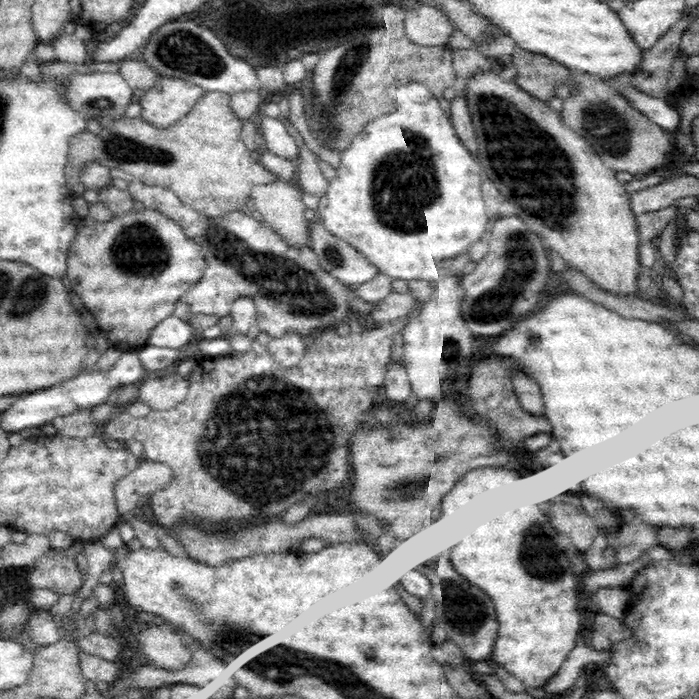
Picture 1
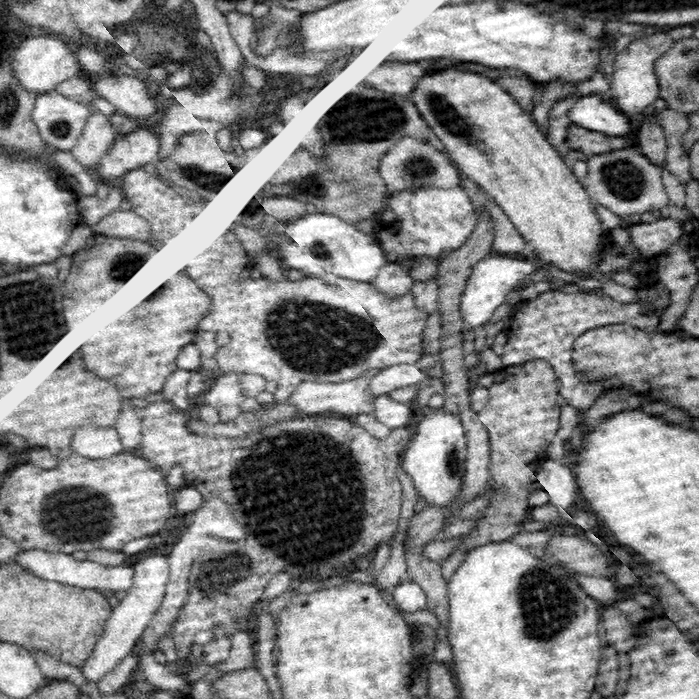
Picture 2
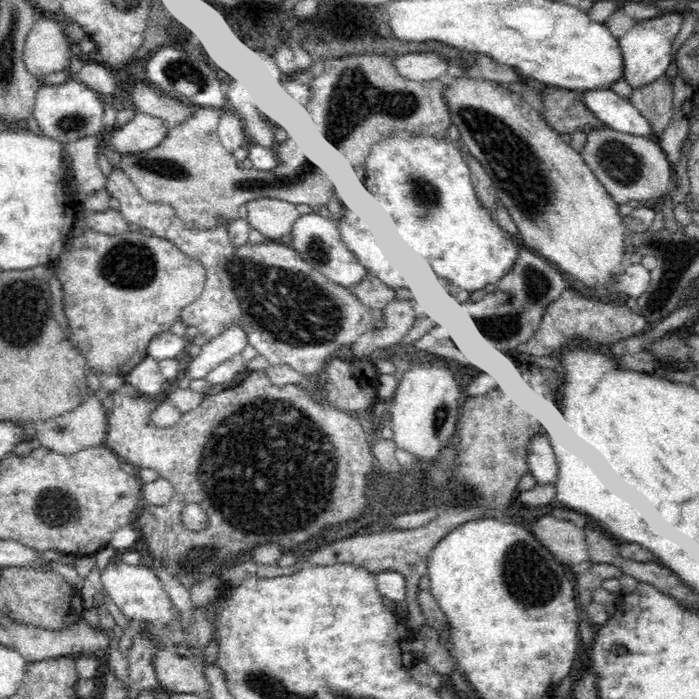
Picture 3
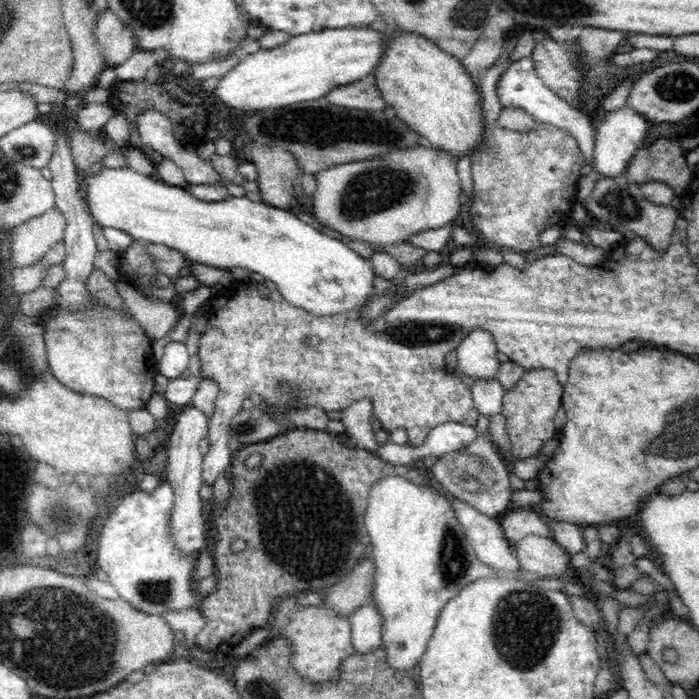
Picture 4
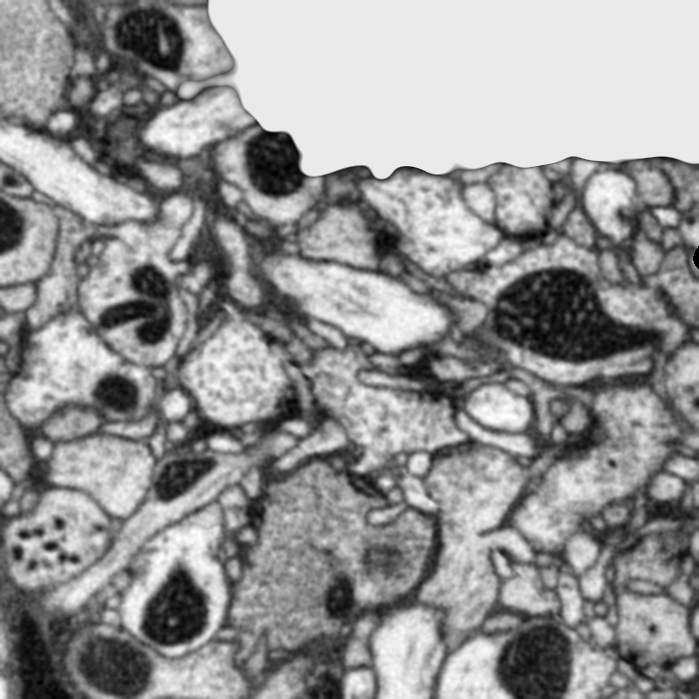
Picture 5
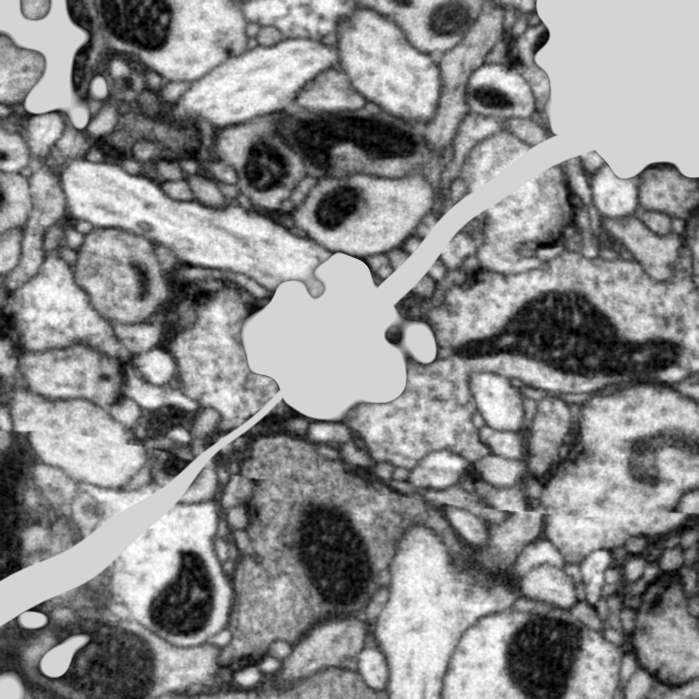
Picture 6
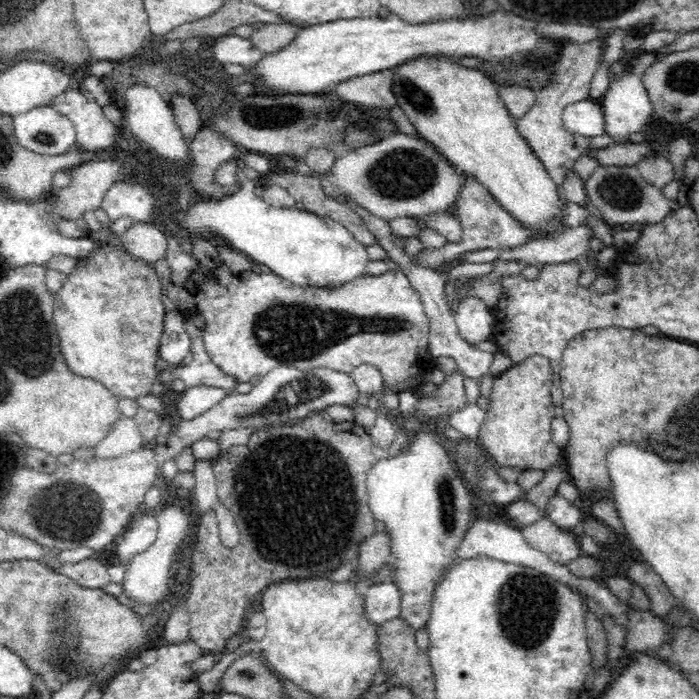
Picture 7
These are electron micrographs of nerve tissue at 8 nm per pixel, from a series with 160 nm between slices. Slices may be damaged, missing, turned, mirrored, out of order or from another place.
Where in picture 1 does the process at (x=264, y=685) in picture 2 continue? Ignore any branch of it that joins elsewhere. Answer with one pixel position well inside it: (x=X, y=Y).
(x=169, y=651)

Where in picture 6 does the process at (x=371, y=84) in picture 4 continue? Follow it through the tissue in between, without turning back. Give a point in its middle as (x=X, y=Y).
(x=331, y=92)

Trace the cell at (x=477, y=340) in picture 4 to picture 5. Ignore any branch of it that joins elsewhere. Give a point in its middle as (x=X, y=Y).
(x=494, y=407)

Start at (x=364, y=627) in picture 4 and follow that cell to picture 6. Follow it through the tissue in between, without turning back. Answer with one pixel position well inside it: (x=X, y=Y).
(x=373, y=667)

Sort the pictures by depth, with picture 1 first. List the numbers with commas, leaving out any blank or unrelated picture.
1, 3, 2, 7, 4, 6, 5

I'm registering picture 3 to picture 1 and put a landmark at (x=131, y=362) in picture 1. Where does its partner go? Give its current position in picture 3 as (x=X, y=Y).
(x=125, y=366)

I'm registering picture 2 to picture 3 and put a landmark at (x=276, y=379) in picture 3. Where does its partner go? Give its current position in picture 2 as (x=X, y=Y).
(x=299, y=390)

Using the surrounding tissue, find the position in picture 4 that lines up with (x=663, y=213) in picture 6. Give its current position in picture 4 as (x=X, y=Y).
(x=661, y=201)

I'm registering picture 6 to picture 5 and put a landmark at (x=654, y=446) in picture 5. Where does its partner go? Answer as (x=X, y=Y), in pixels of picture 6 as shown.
(x=665, y=468)

